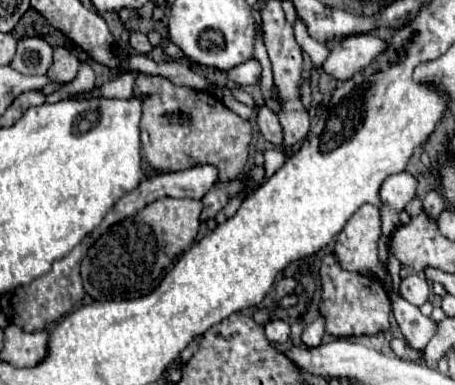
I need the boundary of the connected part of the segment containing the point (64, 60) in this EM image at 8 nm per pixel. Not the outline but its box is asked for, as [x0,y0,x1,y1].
[47,47,79,85]

